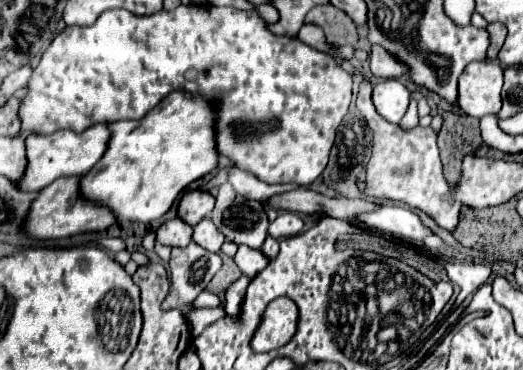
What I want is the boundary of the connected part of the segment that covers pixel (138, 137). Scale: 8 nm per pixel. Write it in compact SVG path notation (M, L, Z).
M170 92L144 118L108 124L110 142L98 164L80 180L80 194L84 200L94 200L98 206L108 206L118 222L152 222L162 218L176 196L200 176L212 172L218 162L214 140L214 112L204 98L186 92Z

